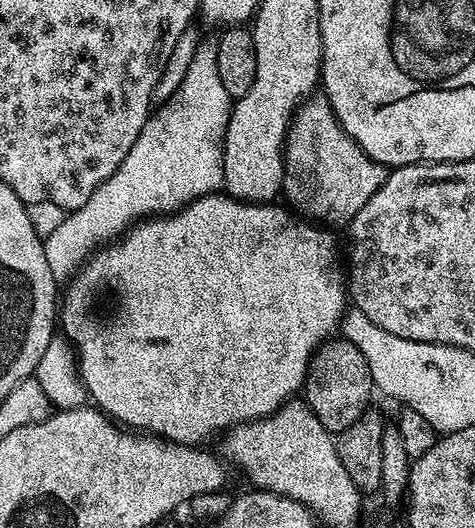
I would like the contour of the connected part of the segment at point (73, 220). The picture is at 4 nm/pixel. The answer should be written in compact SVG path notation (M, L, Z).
M205 38L200 41L183 82L171 94L170 100L160 105L150 115L143 130L139 130L139 138L135 138L135 146L127 150L127 158L119 162L119 170L115 170L115 174L111 174L107 182L100 184L91 194L91 198L83 202L83 206L72 209L60 227L56 227L43 239L47 266L51 266L53 276L72 277L90 253L118 239L134 224L146 218L177 212L192 200L222 191L225 182L223 178L225 131L229 125L229 114L233 111L234 101L227 94L227 89L223 87L223 81L219 78L219 65L215 63L216 53L217 45L212 39Z

